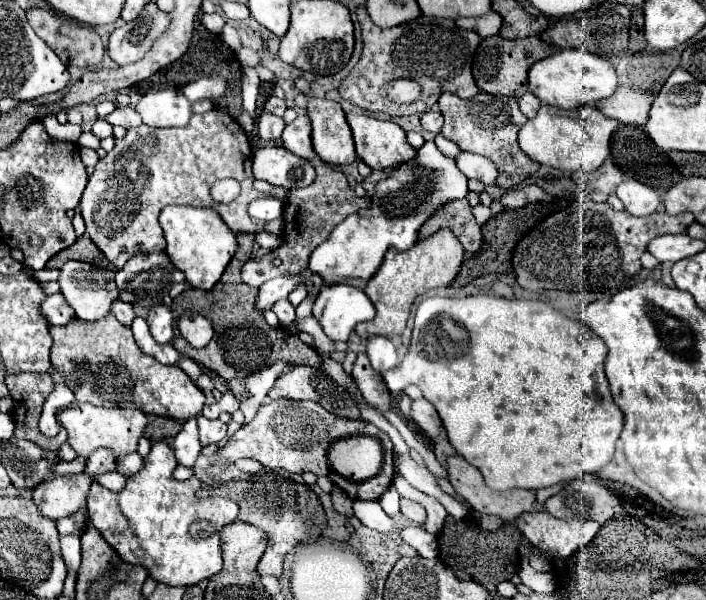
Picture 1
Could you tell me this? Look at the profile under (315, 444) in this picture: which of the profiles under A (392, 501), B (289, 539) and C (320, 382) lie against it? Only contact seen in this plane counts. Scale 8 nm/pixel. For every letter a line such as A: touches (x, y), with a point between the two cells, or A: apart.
A: touches (383, 493)
B: touches (271, 470)
C: touches (318, 403)

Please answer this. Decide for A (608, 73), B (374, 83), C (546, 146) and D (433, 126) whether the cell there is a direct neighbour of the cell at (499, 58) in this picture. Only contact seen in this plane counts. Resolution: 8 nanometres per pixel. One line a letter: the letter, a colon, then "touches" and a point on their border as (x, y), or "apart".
A: touches (534, 63)
B: touches (471, 67)
C: apart
D: apart

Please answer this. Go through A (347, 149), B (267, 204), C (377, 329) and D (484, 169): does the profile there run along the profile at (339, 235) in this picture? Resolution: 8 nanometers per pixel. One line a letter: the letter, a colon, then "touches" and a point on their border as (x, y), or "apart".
A: apart
B: apart
C: touches (387, 251)
D: touches (460, 170)

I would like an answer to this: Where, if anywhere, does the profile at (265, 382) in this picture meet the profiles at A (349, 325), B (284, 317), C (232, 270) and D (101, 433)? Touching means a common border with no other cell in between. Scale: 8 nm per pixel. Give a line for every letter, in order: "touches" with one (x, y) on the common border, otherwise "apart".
A: apart
B: apart
C: touches (260, 370)
D: apart

